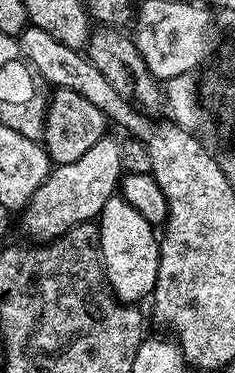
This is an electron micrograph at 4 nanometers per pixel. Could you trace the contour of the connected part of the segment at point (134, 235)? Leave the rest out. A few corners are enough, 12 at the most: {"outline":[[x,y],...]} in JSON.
{"outline":[[117,193],[98,216],[104,276],[121,303],[158,281],[153,224]]}

